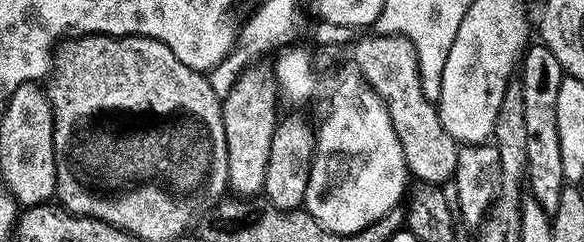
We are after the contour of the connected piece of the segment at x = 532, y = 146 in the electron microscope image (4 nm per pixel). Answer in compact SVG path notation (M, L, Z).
M542 45L528 46L521 60L521 82L525 97L525 134L529 137L526 145L527 178L530 198L545 209L547 215L557 213L557 204L561 201L561 193L565 186L565 172L561 162L561 137L557 137L557 89L561 89L561 81L565 72L561 61L553 57L549 48Z

